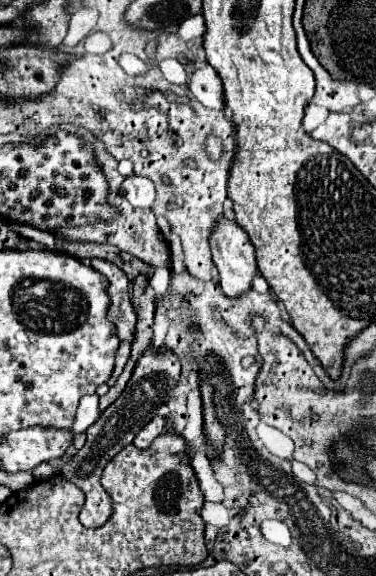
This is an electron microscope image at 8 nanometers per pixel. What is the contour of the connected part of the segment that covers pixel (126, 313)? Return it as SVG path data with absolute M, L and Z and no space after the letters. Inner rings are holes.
M92 258L90 264L98 272L102 272L110 282L110 286L108 286L108 296L110 296L108 318L118 328L118 338L120 338L120 348L116 352L114 372L112 372L112 378L108 380L108 386L112 386L118 380L116 376L122 374L122 370L126 366L126 360L130 358L132 340L134 340L136 310L134 310L132 298L130 298L132 282L128 280L128 276L114 262L108 262L108 260L102 260L102 258Z

